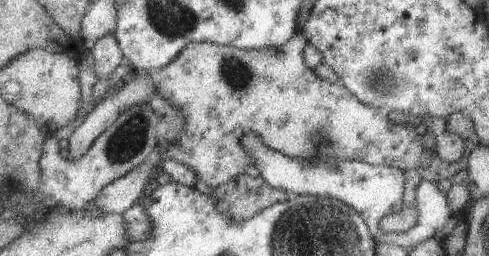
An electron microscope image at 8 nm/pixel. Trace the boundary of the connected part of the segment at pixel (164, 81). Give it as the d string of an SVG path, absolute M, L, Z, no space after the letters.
M298 30L295 37L283 47L269 47L267 50L245 50L211 42L191 43L174 62L151 73L157 85L157 94L171 105L179 107L185 117L189 115L189 121L185 121L177 141L163 149L161 161L173 159L185 163L195 171L199 181L216 189L245 174L247 167L253 165L253 157L242 144L243 137L253 131L267 147L291 159L305 159L311 163L323 163L327 167L339 167L345 161L357 160L376 166L391 166L402 172L419 167L427 169L433 157L425 149L417 127L393 123L389 117L381 115L379 107L361 103L357 95L353 95L341 83L327 83L319 79L303 57L307 44L304 30Z

